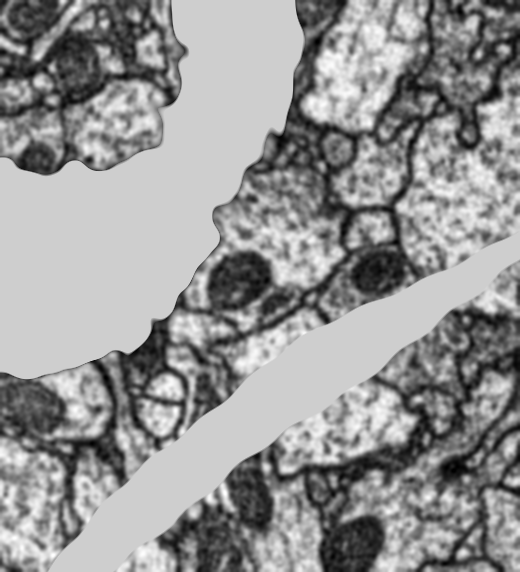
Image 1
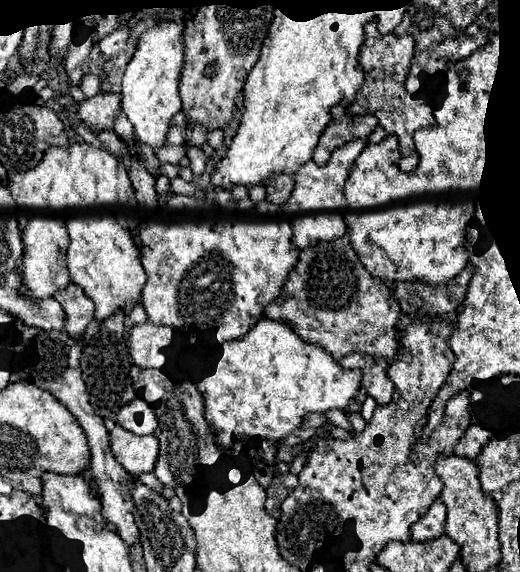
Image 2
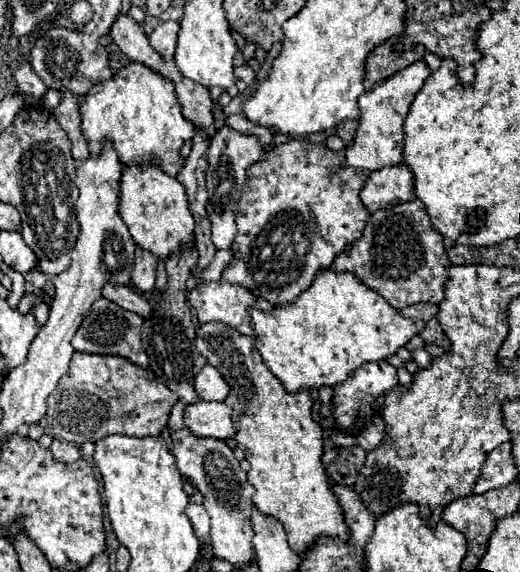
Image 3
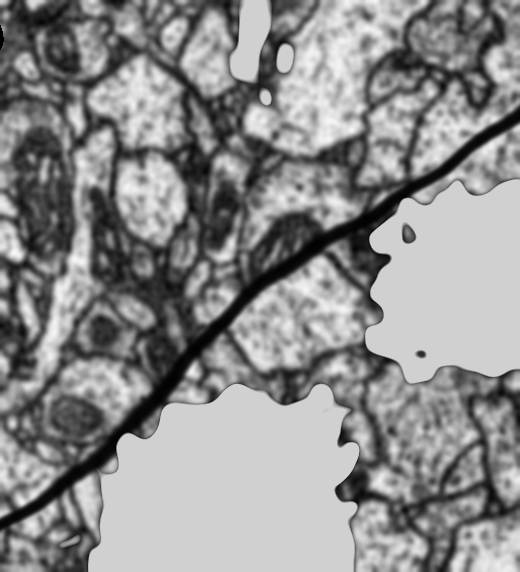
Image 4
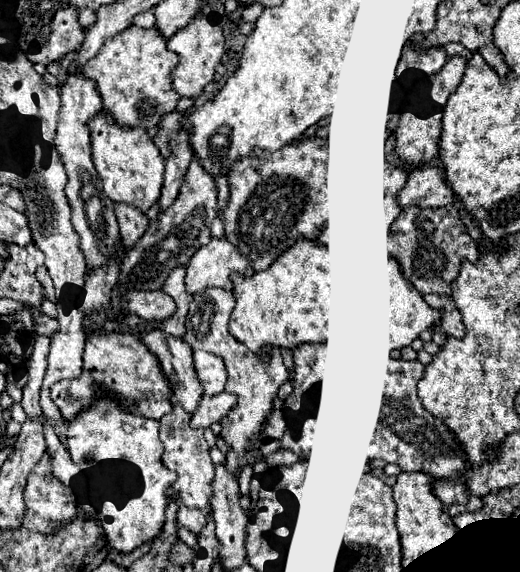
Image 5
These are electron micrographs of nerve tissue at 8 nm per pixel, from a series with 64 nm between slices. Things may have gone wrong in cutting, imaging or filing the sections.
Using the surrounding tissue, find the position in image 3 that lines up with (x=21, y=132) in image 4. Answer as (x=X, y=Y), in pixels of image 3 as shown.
(x=23, y=140)

